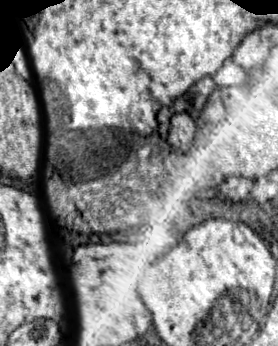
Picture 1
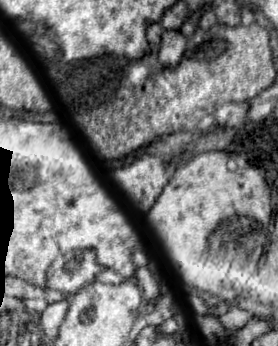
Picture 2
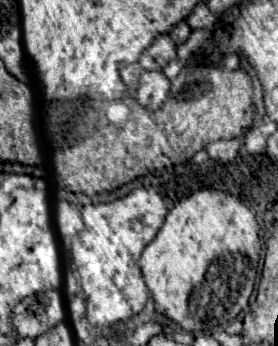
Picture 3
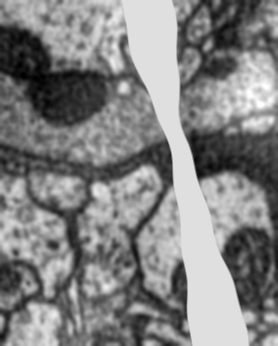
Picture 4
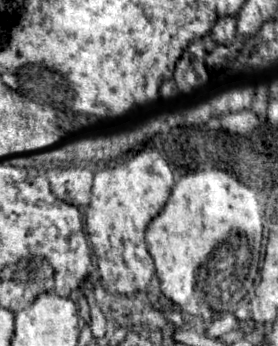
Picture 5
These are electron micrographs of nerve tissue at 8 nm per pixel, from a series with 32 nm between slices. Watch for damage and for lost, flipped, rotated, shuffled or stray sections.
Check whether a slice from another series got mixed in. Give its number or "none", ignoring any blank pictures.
none

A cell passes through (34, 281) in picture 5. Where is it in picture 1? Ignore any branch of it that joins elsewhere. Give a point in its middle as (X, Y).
(34, 338)

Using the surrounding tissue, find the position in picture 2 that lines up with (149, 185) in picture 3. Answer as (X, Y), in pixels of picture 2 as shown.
(154, 151)

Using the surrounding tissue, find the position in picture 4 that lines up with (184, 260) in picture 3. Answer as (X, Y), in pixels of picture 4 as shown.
(174, 239)

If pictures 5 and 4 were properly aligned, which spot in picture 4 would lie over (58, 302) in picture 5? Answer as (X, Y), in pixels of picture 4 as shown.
(47, 303)

